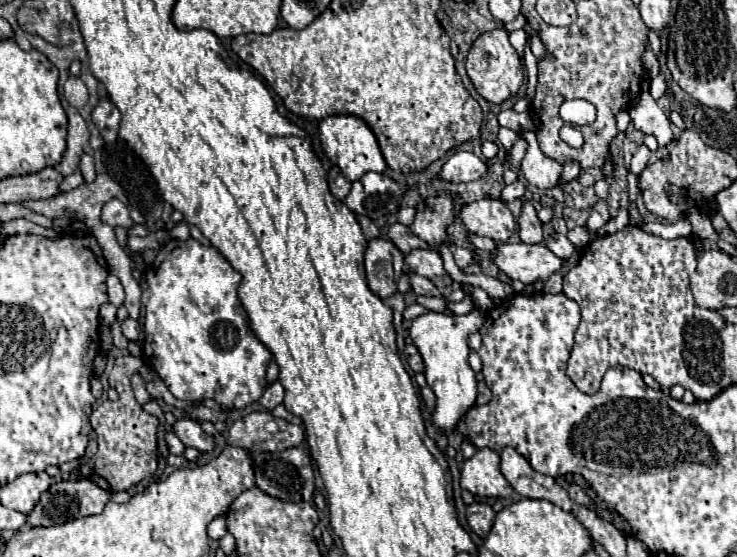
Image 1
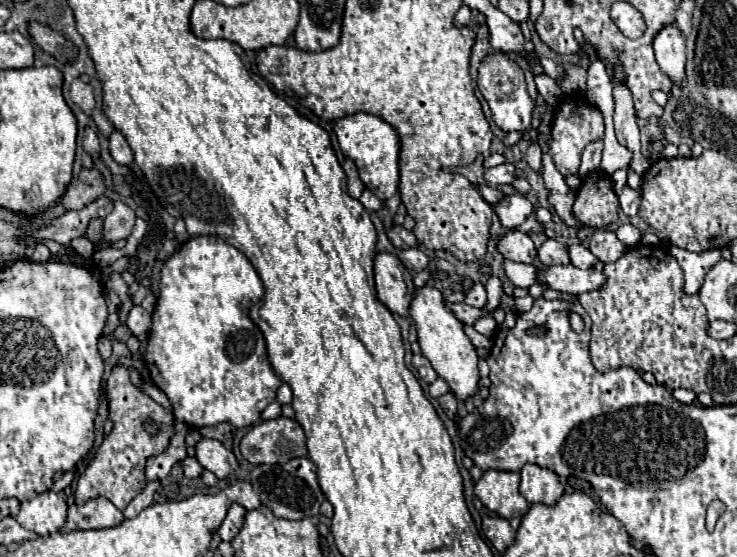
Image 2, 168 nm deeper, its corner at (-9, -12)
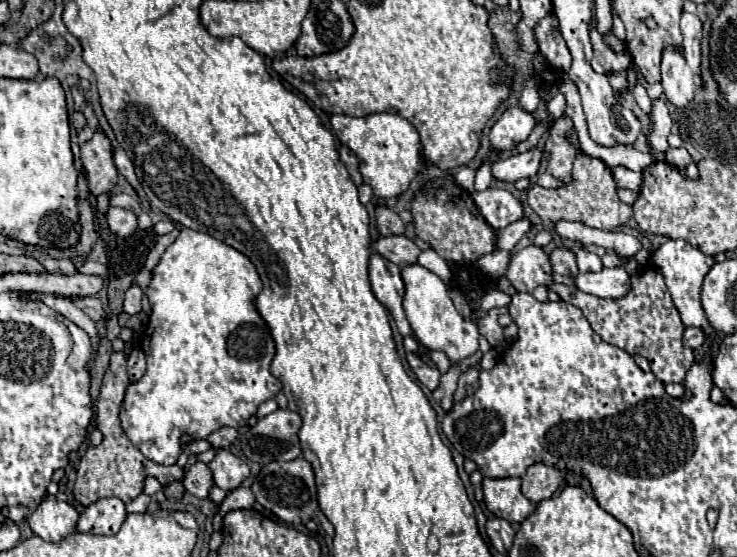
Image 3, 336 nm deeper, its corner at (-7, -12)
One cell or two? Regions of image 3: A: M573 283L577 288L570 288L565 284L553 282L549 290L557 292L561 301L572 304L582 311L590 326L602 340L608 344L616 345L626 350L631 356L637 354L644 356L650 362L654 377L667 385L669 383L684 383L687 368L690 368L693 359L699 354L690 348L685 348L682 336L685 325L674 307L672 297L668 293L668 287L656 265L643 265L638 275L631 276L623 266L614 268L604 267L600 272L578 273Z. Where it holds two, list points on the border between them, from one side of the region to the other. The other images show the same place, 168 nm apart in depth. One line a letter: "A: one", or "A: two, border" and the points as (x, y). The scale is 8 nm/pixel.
A: two, border (630, 275), (630, 289), (621, 298), (598, 297), (577, 288)

